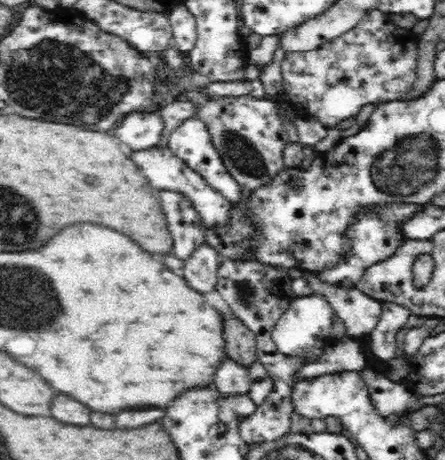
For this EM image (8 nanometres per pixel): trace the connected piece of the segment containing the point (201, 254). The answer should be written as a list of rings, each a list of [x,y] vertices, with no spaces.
[[[206,245],[198,248],[184,264],[184,280],[188,286],[200,290],[200,294],[210,294],[217,290],[218,258],[219,255],[212,248]]]

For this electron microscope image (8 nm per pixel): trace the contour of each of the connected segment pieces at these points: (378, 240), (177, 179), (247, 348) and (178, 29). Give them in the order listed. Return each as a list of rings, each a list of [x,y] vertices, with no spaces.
[[[392,205],[384,212],[366,212],[354,225],[351,226],[352,238],[352,254],[348,254],[348,260],[344,261],[342,265],[336,266],[336,270],[328,270],[327,273],[317,274],[318,278],[330,285],[341,286],[342,288],[350,288],[356,285],[356,282],[367,270],[375,263],[383,262],[391,258],[396,250],[400,247],[402,237],[399,234],[396,226],[398,222],[404,222],[408,218],[412,218],[412,214],[416,214],[416,210],[420,210],[422,205]]]
[[[169,148],[141,150],[138,153],[130,153],[130,157],[135,164],[145,174],[153,189],[160,191],[168,191],[172,193],[180,193],[188,198],[188,202],[192,205],[192,209],[196,211],[204,228],[212,228],[212,226],[224,226],[230,220],[230,210],[233,203],[226,197],[222,196],[217,190],[214,190],[196,171],[188,168],[184,161],[176,157]]]
[[[224,316],[224,332],[222,332],[222,336],[226,340],[227,358],[248,367],[254,360],[257,360],[255,334],[240,319],[236,319],[236,316]]]
[[[182,2],[177,3],[169,12],[174,41],[179,51],[187,53],[195,46],[197,40],[197,26],[195,16],[188,10],[188,7]]]

